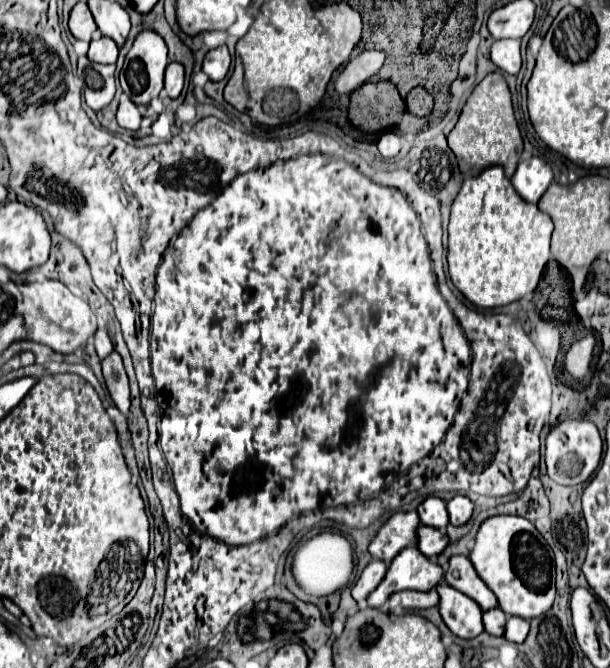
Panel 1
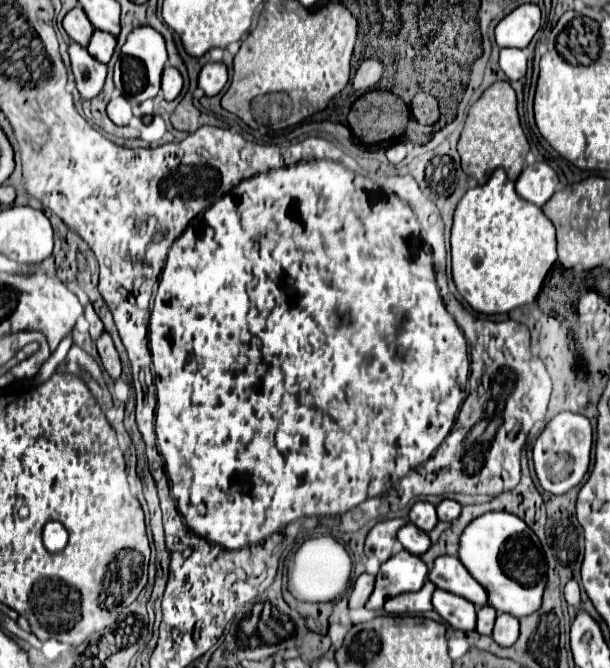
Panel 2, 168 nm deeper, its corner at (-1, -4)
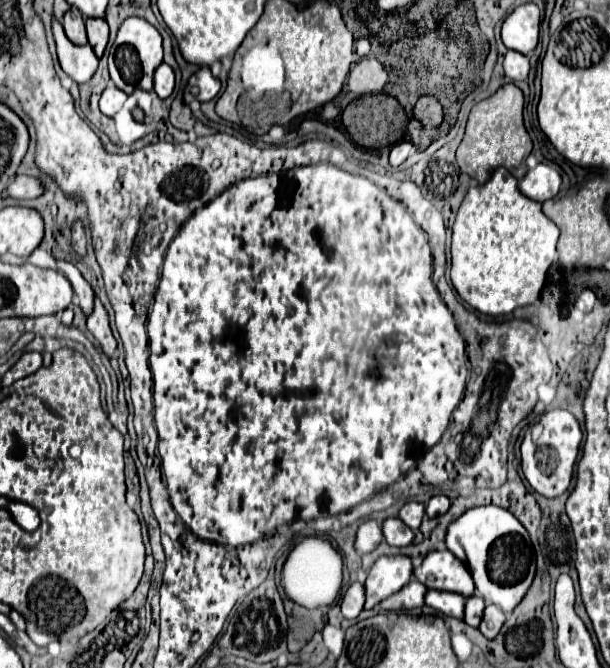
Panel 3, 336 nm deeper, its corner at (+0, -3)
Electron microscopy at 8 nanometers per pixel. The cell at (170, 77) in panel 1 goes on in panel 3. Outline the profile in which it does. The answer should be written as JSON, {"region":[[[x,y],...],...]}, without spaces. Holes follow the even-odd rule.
{"region":[[[161,63],[155,71],[155,93],[161,99],[167,99],[175,87],[175,73],[167,63]]]}

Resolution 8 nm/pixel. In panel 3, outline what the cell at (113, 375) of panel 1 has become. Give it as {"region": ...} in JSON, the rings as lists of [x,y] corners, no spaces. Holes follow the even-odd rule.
{"region":[[[95,297],[95,309],[93,309],[93,313],[87,317],[87,329],[99,341],[103,353],[111,359],[113,353],[115,353],[115,349],[117,349],[117,341],[113,339],[107,311],[105,311],[105,307],[101,305],[101,301],[97,297]]]}

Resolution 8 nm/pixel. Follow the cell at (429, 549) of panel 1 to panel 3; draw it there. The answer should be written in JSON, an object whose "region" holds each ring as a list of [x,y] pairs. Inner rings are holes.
{"region":[[[399,517],[383,521],[383,535],[385,535],[385,541],[393,547],[407,547],[415,539],[415,533]]]}

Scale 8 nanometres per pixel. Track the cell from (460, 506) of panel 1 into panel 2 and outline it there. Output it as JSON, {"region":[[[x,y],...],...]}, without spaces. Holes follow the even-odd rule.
{"region":[[[446,498],[436,506],[436,514],[438,514],[440,522],[452,522],[460,516],[460,504],[456,500]]]}

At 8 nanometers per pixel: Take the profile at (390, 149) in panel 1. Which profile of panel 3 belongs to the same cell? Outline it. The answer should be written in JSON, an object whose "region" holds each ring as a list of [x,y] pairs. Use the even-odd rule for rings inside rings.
{"region":[[[401,141],[401,143],[393,145],[391,155],[389,155],[389,163],[391,163],[393,167],[399,167],[399,165],[411,155],[411,151],[413,151],[413,145],[411,145],[409,141]]]}

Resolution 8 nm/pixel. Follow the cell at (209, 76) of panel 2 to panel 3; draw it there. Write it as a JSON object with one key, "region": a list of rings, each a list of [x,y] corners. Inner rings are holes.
{"region":[[[201,67],[195,75],[192,75],[187,83],[184,91],[183,100],[186,104],[190,104],[193,100],[199,99],[201,103],[203,101],[211,101],[221,89],[221,81],[211,73],[209,67]],[[192,87],[199,89],[199,94],[193,96],[190,93]]]}

